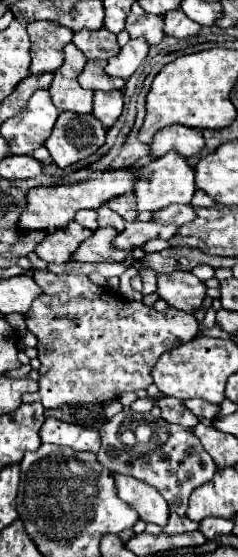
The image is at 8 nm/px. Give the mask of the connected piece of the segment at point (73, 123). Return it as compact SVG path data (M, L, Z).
M61 112L45 148L49 148L49 154L59 168L67 168L97 152L103 142L105 128L95 116Z

